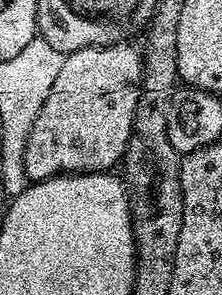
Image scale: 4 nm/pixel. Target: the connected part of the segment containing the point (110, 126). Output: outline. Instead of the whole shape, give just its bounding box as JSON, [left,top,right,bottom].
[25,43,143,182]

